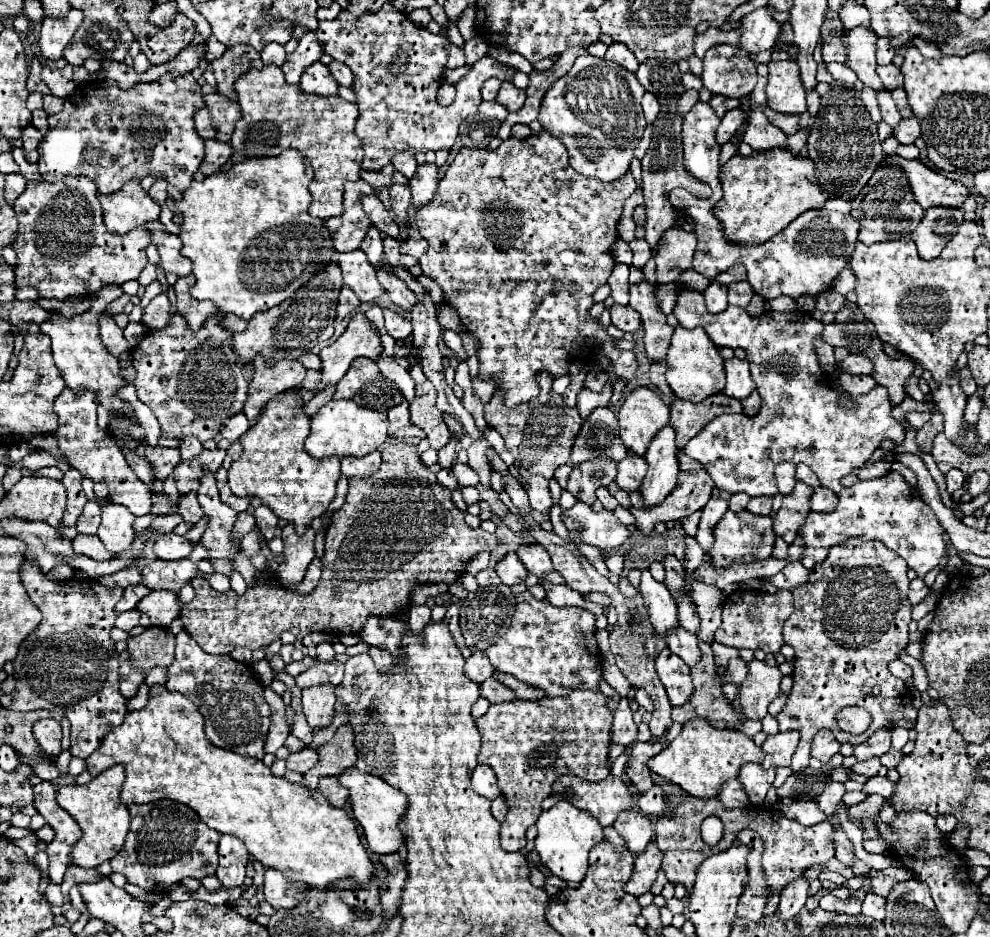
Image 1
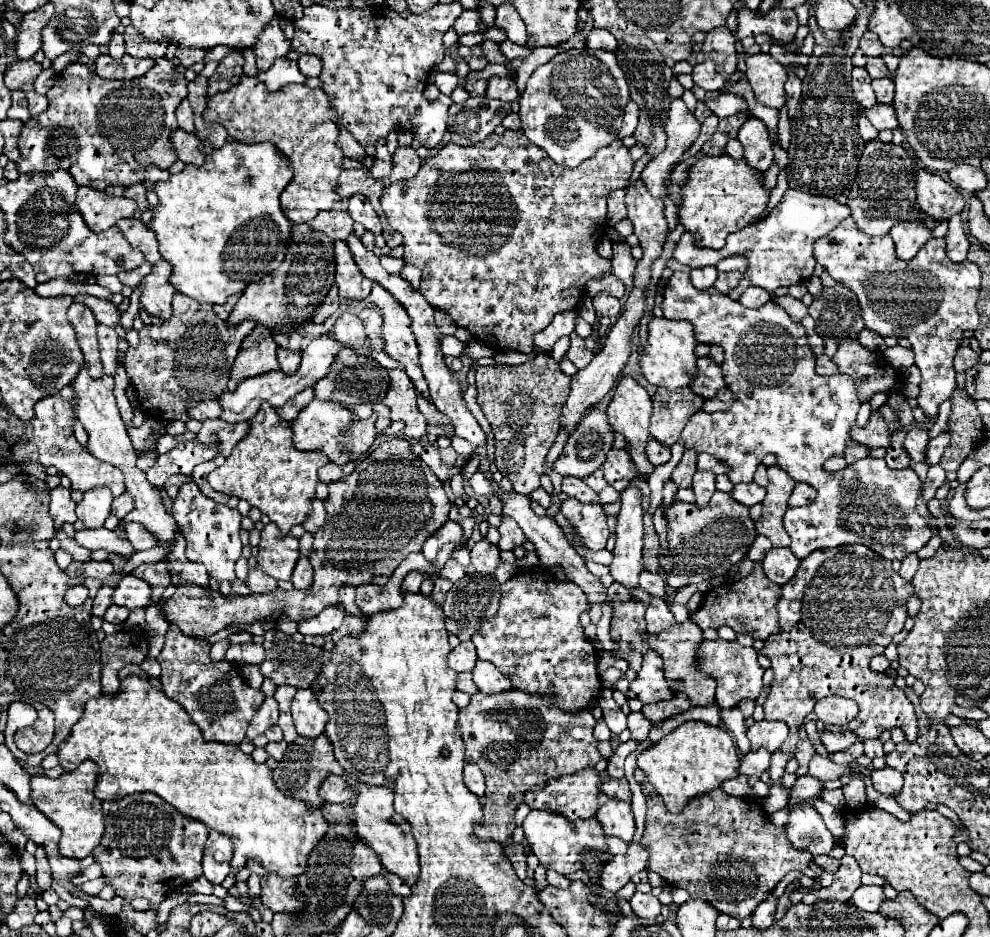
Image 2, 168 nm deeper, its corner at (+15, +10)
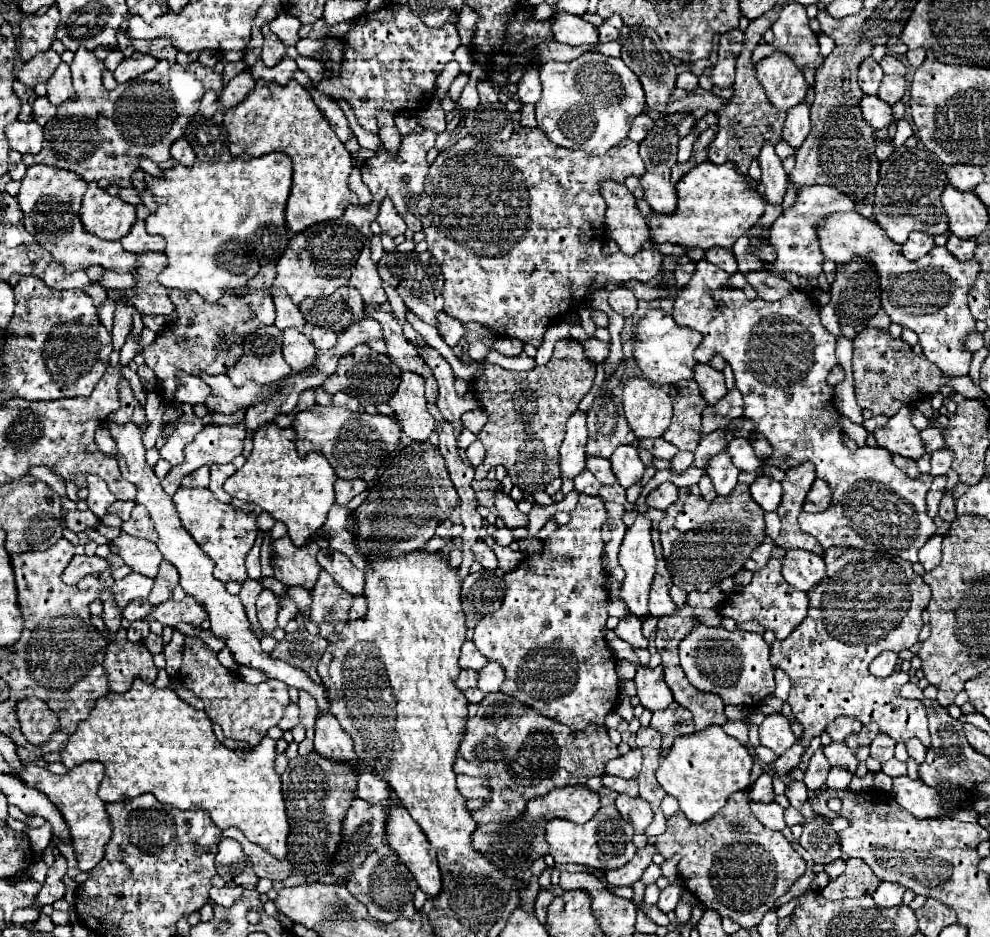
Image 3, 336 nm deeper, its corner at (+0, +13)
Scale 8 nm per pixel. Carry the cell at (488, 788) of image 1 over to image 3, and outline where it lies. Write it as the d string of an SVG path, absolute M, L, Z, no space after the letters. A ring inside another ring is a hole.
M457 775L457 789L463 793L463 797L473 799L489 799L491 797L491 787L487 787L485 777L467 777L467 775Z

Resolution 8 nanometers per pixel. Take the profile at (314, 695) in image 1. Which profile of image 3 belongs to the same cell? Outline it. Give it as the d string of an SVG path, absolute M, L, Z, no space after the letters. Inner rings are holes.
M319 713L315 721L315 751L329 759L347 761L357 767L353 741L339 725L333 713Z

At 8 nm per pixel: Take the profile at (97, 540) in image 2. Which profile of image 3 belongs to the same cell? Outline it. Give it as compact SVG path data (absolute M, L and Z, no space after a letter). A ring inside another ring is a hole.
M121 533L111 543L119 549L119 557L125 561L125 565L129 565L133 571L147 575L147 577L157 575L157 567L163 561L163 557L155 543L147 539L131 537L127 533Z

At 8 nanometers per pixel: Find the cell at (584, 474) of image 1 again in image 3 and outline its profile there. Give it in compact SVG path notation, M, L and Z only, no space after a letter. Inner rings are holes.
M613 393L595 397L593 407L587 413L587 427L587 457L609 459L619 445L635 443L635 433L629 429L627 419L623 415L623 403Z

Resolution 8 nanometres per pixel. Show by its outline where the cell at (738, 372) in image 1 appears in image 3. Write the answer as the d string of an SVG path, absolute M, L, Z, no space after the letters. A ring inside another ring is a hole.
M697 363L695 365L695 377L693 377L701 389L701 395L707 399L707 403L717 403L725 393L725 379L723 379L723 371L713 369L711 365L705 363Z

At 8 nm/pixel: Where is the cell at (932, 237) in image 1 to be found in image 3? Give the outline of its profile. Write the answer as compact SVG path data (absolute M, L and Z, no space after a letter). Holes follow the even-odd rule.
M913 231L909 233L909 239L907 243L903 243L903 255L909 259L909 261L917 261L921 259L923 255L927 255L933 247L933 237L929 233L919 233L919 231Z

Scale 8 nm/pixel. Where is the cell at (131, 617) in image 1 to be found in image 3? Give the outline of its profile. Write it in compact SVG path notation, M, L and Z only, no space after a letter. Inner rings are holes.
M135 599L131 601L125 609L123 609L123 617L127 621L135 621L135 619L145 619L147 613L151 613L151 603L147 599Z

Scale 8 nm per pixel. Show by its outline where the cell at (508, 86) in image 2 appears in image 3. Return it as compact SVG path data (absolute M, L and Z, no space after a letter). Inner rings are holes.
M525 67L523 77L517 83L517 97L521 103L537 103L541 99L541 81L535 67Z

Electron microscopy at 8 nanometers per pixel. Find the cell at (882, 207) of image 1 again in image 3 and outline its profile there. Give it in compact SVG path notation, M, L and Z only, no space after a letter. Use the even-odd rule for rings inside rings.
M897 147L887 161L879 163L879 185L875 187L875 221L895 243L905 243L911 231L923 231L931 235L945 233L947 217L941 205L941 191L945 187L945 165L935 153L923 147Z

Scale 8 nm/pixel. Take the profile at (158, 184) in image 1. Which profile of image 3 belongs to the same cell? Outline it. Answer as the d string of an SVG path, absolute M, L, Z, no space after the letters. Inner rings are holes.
M127 187L127 189L121 189L119 191L119 197L125 201L125 203L131 203L131 205L141 205L141 193L133 187Z

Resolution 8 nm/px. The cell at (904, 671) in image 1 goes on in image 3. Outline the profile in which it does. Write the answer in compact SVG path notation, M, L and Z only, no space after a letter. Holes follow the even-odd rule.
M885 651L879 657L875 657L875 661L869 665L869 671L875 677L889 677L895 665L897 665L897 655L893 651Z

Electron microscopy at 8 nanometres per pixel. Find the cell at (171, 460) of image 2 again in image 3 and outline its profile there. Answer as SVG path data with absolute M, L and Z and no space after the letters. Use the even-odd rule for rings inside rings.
M245 423L239 425L207 425L203 431L185 445L185 463L171 467L163 477L163 489L173 495L181 485L181 479L203 465L231 463L233 457L241 455L245 441Z

